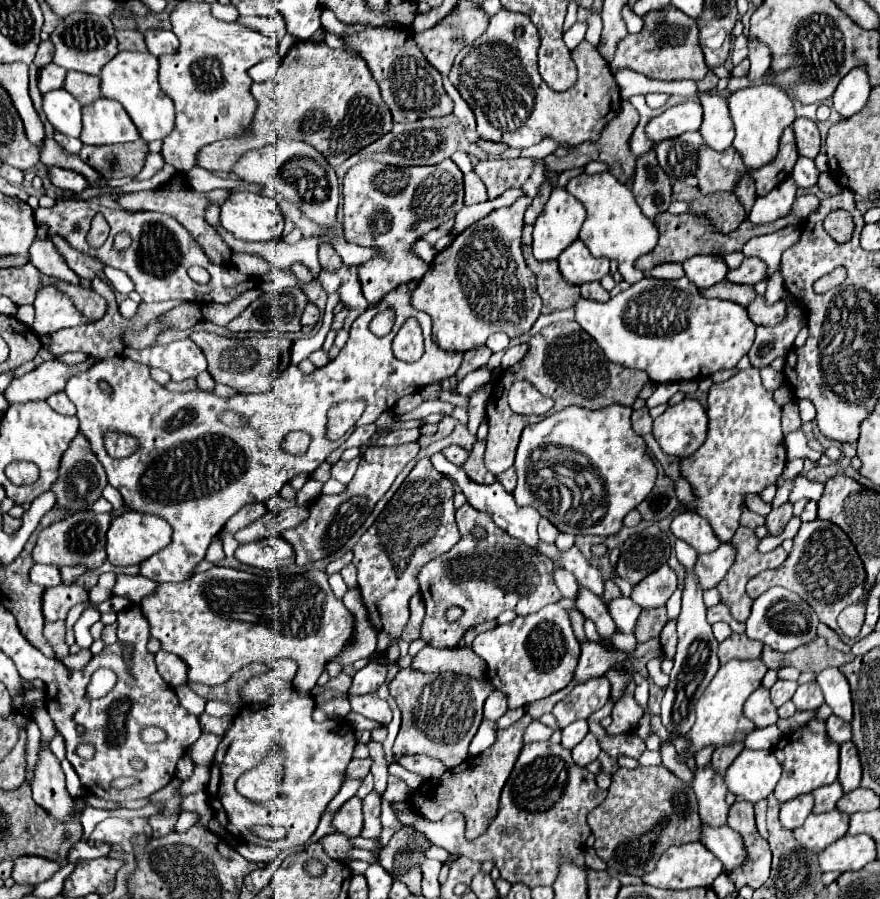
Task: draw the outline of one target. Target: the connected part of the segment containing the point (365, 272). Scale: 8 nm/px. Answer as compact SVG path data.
M367 160L347 170L343 178L343 236L347 242L359 246L377 246L379 250L375 258L359 264L357 270L363 296L367 298L369 304L381 300L387 292L391 292L399 284L423 278L429 264L425 264L415 252L411 252L413 244L427 232L439 228L449 218L455 218L455 214L461 208L463 208L463 174L453 160L445 160L435 166L411 166L411 168L387 166L375 160Z

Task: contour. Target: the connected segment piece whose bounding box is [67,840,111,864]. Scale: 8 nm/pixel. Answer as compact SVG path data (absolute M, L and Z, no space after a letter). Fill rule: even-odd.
M77 842L71 850L69 850L69 864L77 862L77 860L89 860L89 858L99 858L99 856L107 856L111 850L109 844L103 844L103 846L89 846L87 842Z

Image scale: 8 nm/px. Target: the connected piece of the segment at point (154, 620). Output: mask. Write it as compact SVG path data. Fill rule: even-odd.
M211 568L209 572L195 574L183 584L159 584L157 592L141 600L141 610L151 624L151 636L161 642L161 648L177 654L189 666L189 682L207 686L225 684L237 670L251 662L293 658L299 664L293 685L303 692L311 692L325 670L325 664L337 658L353 642L355 632L353 614L333 596L325 570L267 578L235 568Z

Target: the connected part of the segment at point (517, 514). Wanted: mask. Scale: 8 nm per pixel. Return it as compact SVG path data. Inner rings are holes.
M433 454L433 456L431 456L431 462L433 462L433 466L435 466L441 474L451 476L451 478L459 484L459 488L463 490L467 502L469 502L475 510L489 514L491 520L493 520L501 530L505 530L509 536L519 538L521 542L525 542L525 544L527 544L529 548L533 548L533 550L539 550L537 524L539 524L539 518L541 518L541 516L539 516L539 512L537 512L535 508L531 508L531 506L527 506L527 508L525 508L525 506L517 506L513 494L511 494L511 492L505 492L505 488L501 488L499 482L495 482L495 484L491 484L491 486L471 482L469 476L465 474L465 470L459 468L459 466L455 466L455 464L451 464L443 454ZM445 466L447 466L447 468L445 468Z

